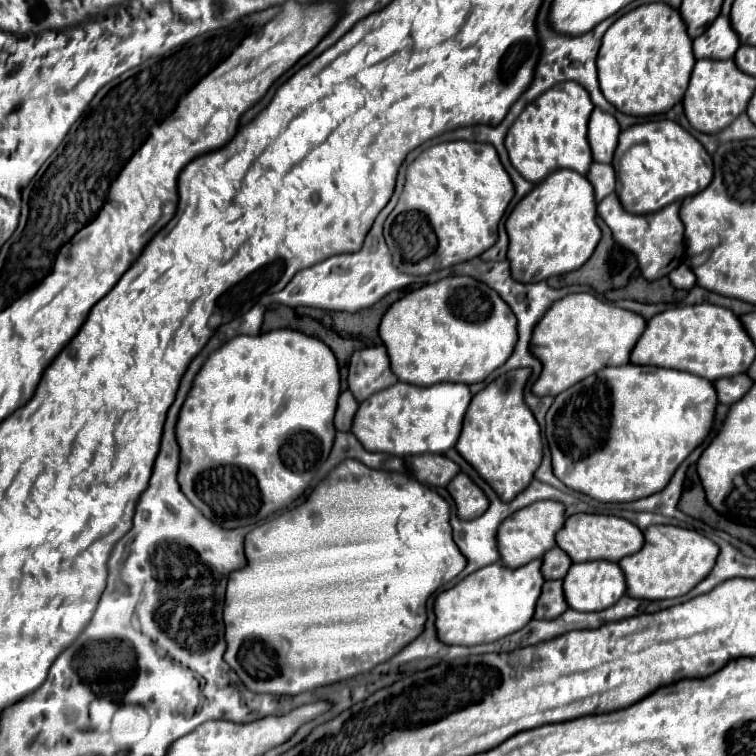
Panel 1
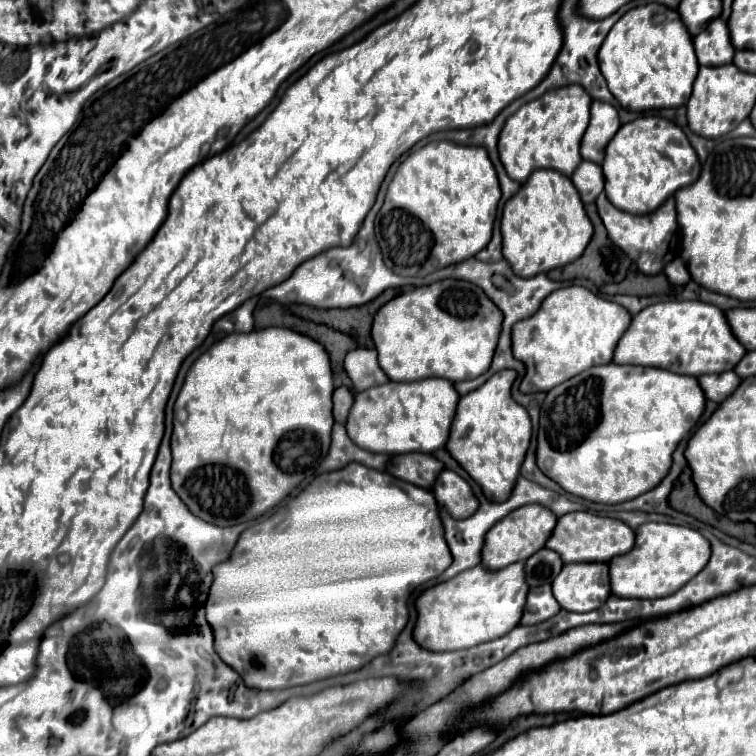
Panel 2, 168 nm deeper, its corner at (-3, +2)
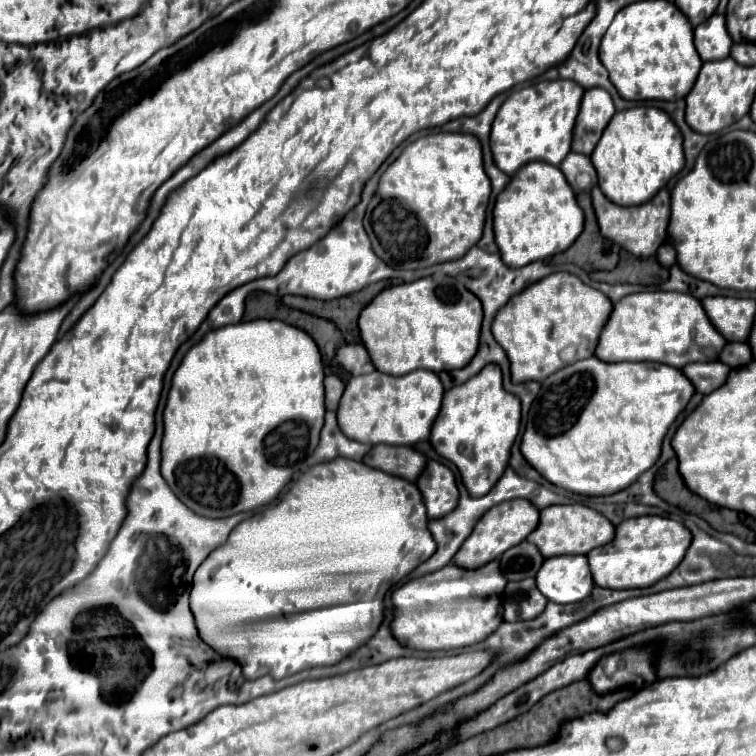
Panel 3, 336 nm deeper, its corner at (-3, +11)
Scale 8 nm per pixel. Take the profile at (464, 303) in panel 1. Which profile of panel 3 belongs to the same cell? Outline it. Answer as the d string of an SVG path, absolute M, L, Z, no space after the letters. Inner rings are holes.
M452 276L420 278L382 290L358 318L360 338L378 372L404 376L424 368L432 372L464 368L476 354L482 326L482 304Z

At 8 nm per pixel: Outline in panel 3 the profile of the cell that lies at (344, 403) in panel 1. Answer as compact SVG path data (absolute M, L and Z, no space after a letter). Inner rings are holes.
M326 376L324 380L324 390L326 390L326 410L336 410L338 408L338 402L340 402L340 396L344 392L344 384L338 376Z

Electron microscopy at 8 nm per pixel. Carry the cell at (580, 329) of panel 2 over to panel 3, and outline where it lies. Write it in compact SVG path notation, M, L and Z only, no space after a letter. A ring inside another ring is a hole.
M568 272L548 274L532 284L532 288L524 288L524 292L512 296L512 300L496 312L492 322L492 334L510 360L512 382L544 380L552 372L564 368L566 362L560 358L560 350L566 346L576 348L574 360L594 356L598 334L610 312L612 302L606 294L582 284L578 276Z

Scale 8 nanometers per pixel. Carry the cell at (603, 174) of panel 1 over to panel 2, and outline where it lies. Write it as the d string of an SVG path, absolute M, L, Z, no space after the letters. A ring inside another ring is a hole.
M584 161L584 165L580 165L580 169L576 169L576 173L572 175L572 181L580 191L584 203L594 203L596 197L604 191L602 167L592 161Z

